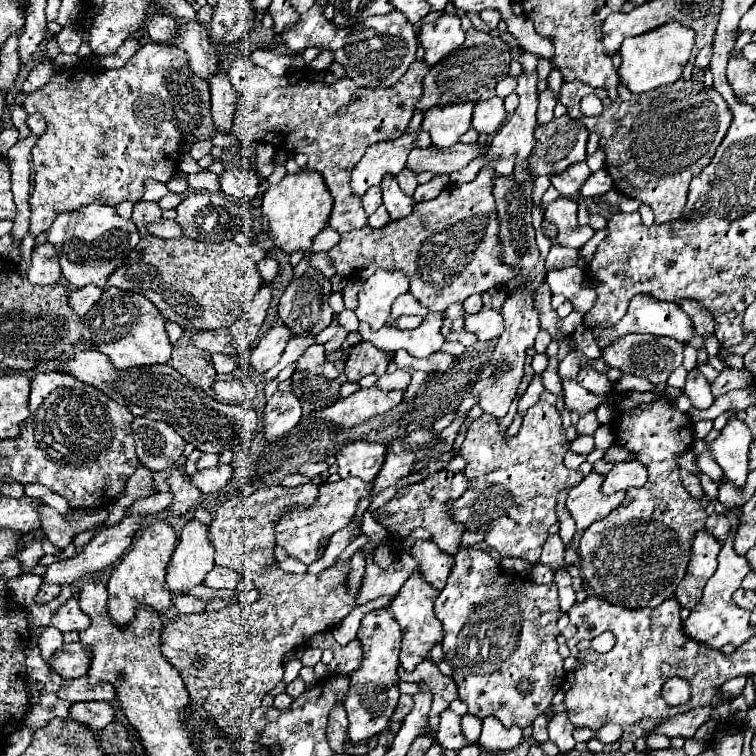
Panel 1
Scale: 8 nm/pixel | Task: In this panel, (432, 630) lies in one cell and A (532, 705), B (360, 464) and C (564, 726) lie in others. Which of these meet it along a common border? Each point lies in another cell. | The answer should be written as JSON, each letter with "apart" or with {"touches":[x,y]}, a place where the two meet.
{"A":{"touches":[438,617]},"B":"apart","C":"apart"}

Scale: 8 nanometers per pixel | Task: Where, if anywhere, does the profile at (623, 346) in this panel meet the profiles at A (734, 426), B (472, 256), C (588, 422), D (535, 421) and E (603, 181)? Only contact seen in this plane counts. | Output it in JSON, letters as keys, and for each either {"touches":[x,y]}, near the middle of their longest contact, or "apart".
{"A":"apart","B":"apart","C":"apart","D":"apart","E":"apart"}

